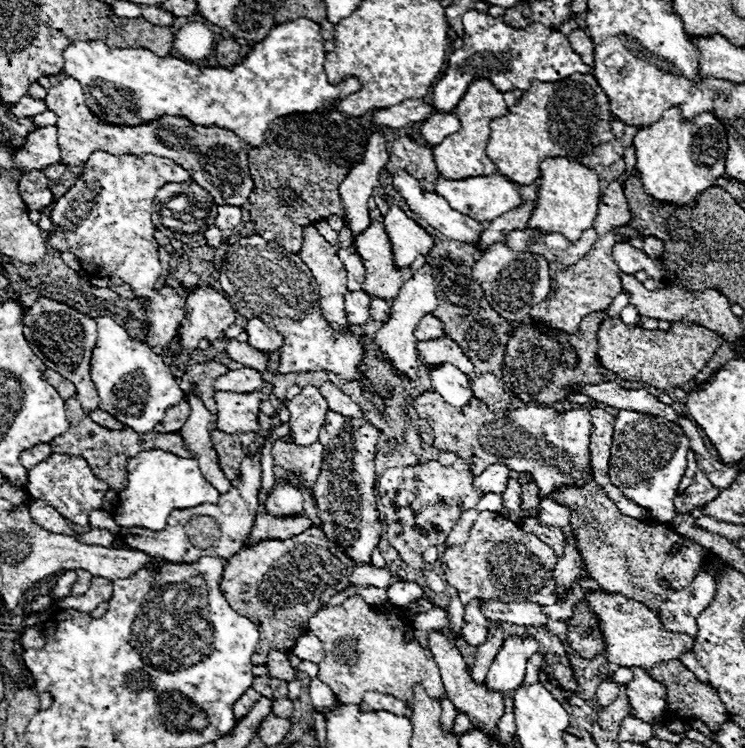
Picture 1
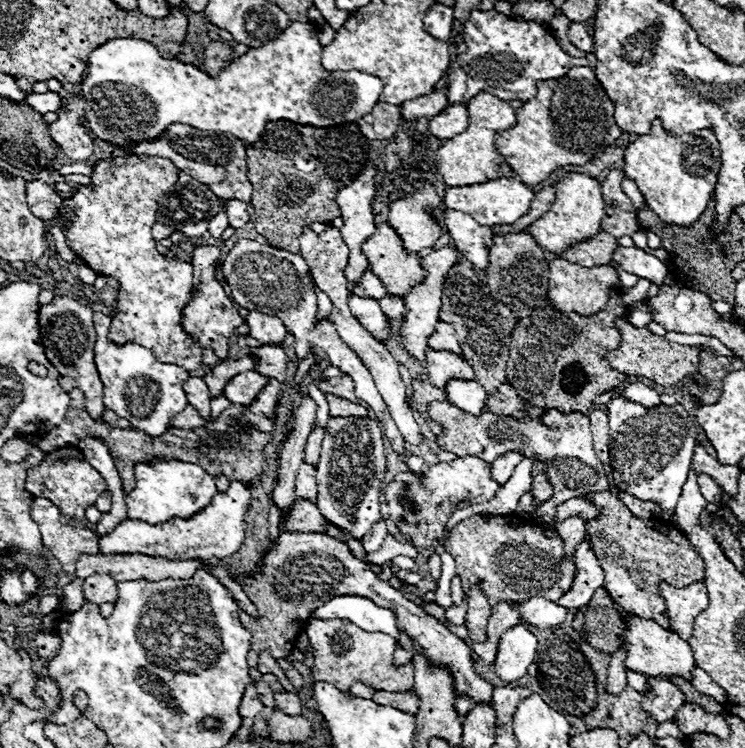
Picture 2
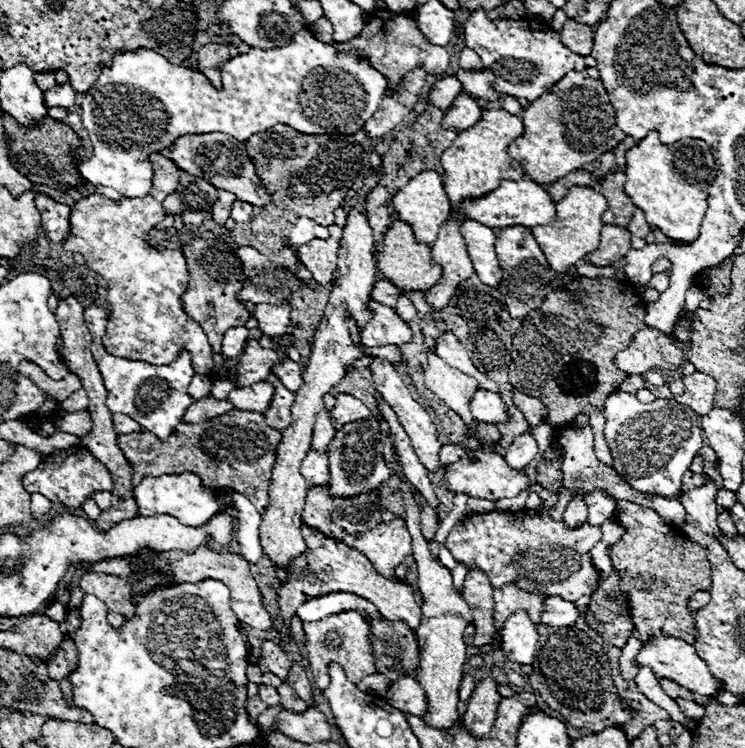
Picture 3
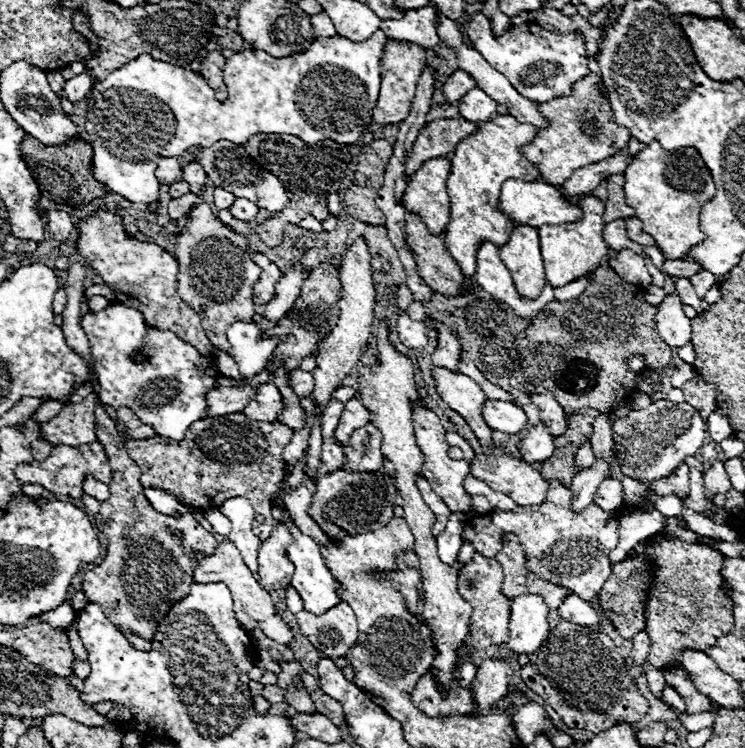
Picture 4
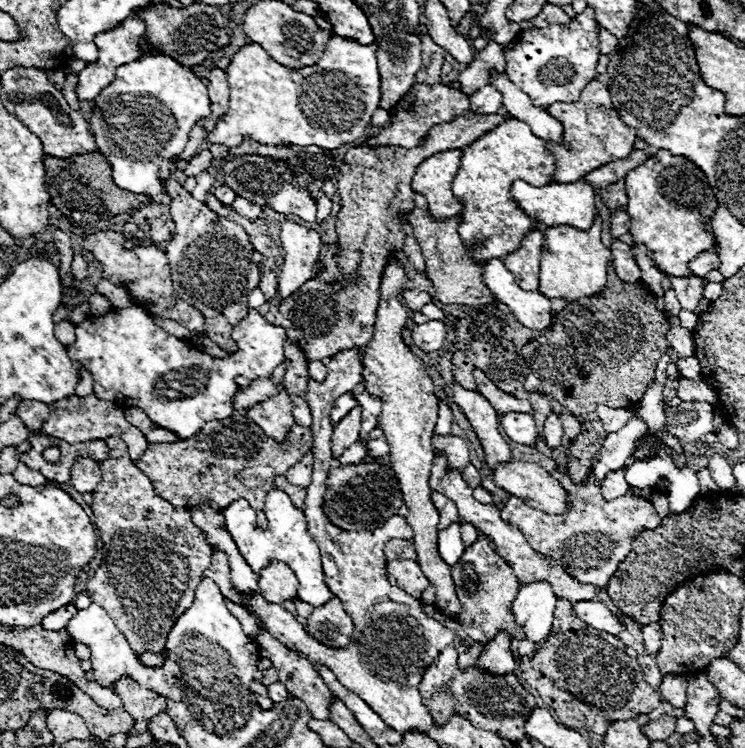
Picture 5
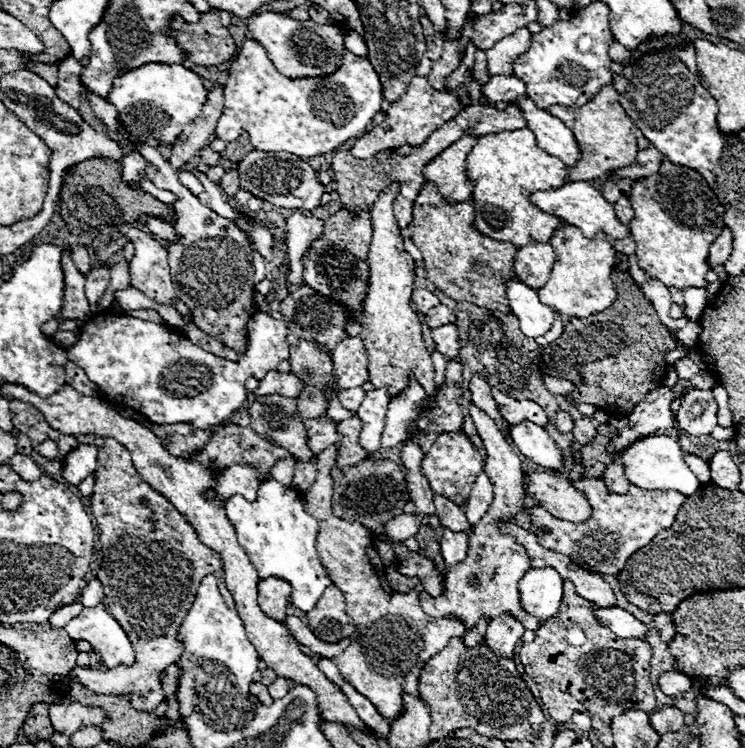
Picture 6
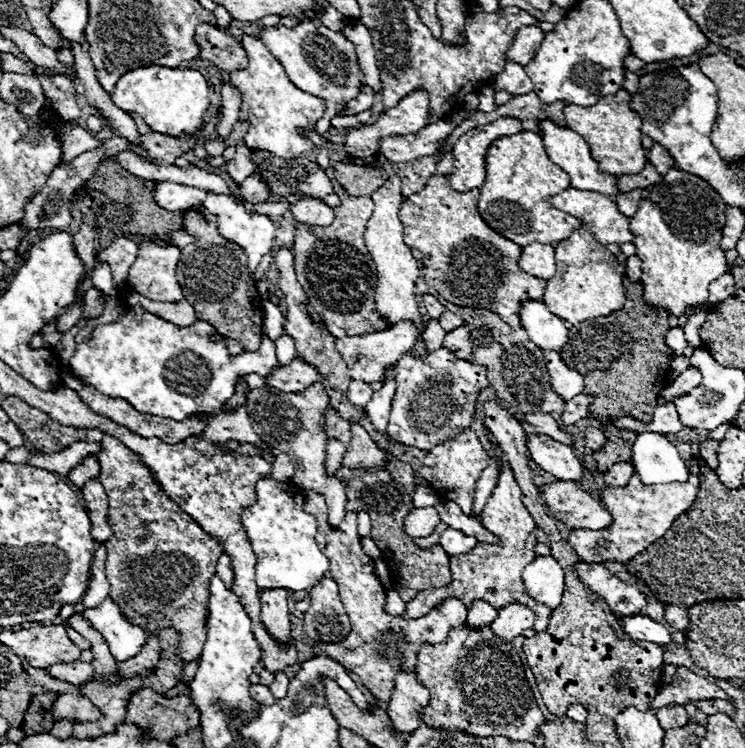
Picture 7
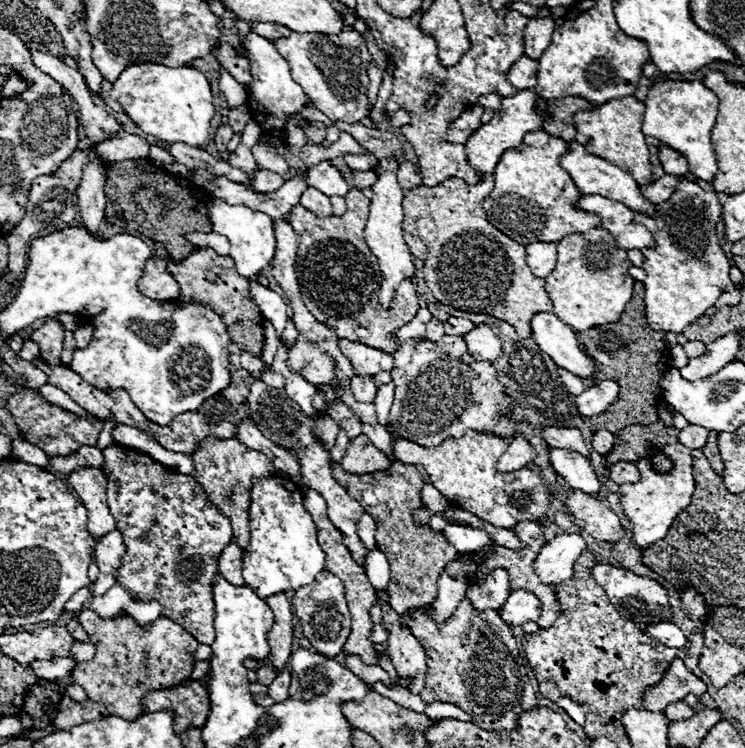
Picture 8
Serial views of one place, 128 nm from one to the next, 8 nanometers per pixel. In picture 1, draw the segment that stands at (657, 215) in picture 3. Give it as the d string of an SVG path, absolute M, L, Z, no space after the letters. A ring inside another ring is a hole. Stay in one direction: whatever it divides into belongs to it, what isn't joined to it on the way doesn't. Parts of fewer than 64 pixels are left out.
M670 108L658 122L640 128L632 144L636 148L636 170L640 172L646 192L656 200L694 206L696 196L726 172L726 126L712 112L702 112L692 120L684 120L680 108Z

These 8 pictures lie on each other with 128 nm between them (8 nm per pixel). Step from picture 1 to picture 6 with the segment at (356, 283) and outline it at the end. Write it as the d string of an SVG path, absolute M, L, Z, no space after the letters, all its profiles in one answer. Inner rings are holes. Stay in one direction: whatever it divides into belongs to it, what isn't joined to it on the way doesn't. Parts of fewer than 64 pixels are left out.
M416 288L412 292L412 302L414 302L414 306L416 306L416 310L420 314L426 314L430 308L434 308L436 304L440 304L440 300L432 292L428 292L424 288Z

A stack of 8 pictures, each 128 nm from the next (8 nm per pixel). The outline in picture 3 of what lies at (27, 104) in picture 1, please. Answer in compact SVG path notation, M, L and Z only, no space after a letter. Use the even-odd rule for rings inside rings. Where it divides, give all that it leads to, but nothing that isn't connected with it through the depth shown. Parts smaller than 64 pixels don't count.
M70 84L54 86L44 92L46 108L70 108L74 104L74 98L76 98L76 92Z

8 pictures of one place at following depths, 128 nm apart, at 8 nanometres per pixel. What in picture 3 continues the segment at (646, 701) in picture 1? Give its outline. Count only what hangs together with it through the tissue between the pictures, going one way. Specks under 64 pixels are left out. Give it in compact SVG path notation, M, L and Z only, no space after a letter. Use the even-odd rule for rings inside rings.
M668 678L660 680L660 684L662 684L662 690L664 690L668 696L672 696L674 700L676 700L676 698L682 698L682 700L694 700L694 696L692 696L690 690L682 688L680 684L676 684L676 682L668 680Z

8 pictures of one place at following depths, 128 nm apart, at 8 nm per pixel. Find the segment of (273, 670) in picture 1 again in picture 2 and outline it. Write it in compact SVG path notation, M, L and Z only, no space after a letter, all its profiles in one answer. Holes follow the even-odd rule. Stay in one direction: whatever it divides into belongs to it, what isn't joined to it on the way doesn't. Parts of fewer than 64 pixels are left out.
M278 658L276 662L278 662L278 666L284 670L286 678L294 684L294 688L300 690L300 688L302 688L302 676L300 676L300 672L292 666L292 662L288 662L288 660L284 660L284 658Z

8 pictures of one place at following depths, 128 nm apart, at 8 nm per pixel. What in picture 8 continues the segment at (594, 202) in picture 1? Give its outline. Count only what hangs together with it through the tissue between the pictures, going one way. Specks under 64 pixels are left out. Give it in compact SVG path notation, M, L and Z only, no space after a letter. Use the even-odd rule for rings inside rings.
M600 226L562 238L556 250L558 264L546 278L546 292L554 304L552 312L576 332L608 322L618 322L632 298L634 284L632 276L628 274L630 260L626 250L618 248L612 236Z

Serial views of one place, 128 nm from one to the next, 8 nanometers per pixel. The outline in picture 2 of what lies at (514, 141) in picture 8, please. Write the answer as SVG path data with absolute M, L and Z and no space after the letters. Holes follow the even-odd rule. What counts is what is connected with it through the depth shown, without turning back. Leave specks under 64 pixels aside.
M426 184L418 194L394 200L390 204L388 222L402 240L408 254L416 254L422 248L430 248L440 236L440 226L432 220L432 210L438 208L440 196L432 184Z

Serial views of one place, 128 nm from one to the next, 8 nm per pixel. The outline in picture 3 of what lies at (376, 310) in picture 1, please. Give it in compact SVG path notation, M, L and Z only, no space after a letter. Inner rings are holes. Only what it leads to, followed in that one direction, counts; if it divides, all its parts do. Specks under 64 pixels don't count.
M400 296L400 298L398 298L398 302L396 302L396 306L394 306L394 312L396 312L402 320L406 320L406 322L410 322L410 320L414 320L414 318L418 316L418 312L416 312L416 308L414 308L414 304L410 302L408 296Z

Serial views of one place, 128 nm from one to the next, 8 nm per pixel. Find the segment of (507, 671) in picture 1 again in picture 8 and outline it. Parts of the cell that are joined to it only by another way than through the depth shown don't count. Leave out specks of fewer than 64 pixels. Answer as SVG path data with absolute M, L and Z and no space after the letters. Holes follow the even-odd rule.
M560 534L544 544L534 560L534 572L542 584L554 588L568 580L574 570L574 560L586 548L586 542L578 534Z

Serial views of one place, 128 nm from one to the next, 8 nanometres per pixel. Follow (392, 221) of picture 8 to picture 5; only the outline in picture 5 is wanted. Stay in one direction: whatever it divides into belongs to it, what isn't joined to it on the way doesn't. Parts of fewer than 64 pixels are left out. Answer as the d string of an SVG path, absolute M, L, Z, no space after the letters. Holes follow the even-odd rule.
M394 258L386 270L384 280L380 288L380 304L376 310L376 324L374 324L374 336L366 344L364 350L364 370L362 378L366 380L366 392L372 396L380 396L382 402L382 414L378 416L378 428L382 428L388 446L390 446L390 462L392 470L400 482L400 490L404 496L404 504L408 508L406 522L414 530L414 550L418 554L418 564L428 578L428 582L436 588L436 600L434 606L440 608L442 616L452 618L458 616L462 610L462 604L454 590L454 580L450 574L450 566L440 558L438 554L438 510L434 508L430 500L430 468L434 460L432 450L432 436L434 436L434 424L438 420L438 400L434 396L434 384L432 378L426 372L426 366L418 360L416 354L408 350L408 346L402 342L402 330L408 324L408 310L400 302L402 284L404 284L404 268L400 266L398 258Z

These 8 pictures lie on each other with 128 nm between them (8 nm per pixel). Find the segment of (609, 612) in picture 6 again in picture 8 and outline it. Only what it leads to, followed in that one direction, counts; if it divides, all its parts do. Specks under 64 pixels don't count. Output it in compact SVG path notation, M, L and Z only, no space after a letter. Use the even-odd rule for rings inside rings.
M672 622L648 624L648 626L644 628L644 632L646 632L650 638L666 644L668 648L682 648L682 646L686 646L686 642L688 642L688 638L684 636L684 632L682 632L676 624L672 624Z

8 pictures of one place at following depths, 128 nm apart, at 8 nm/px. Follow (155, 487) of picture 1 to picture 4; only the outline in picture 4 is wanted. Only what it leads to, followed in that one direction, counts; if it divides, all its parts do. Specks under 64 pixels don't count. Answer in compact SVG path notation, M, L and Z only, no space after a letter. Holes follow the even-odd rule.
M146 488L144 490L146 500L150 500L150 504L156 508L156 512L160 514L168 514L168 516L184 516L184 514L192 514L194 520L202 520L204 512L198 508L192 508L188 504L184 504L176 494L164 492L160 488ZM230 498L218 506L218 512L222 512L232 524L232 532L228 534L230 542L242 552L243 560L249 569L256 572L260 538L254 536L254 532L252 532L252 520L254 520L256 512L254 512L250 500Z

